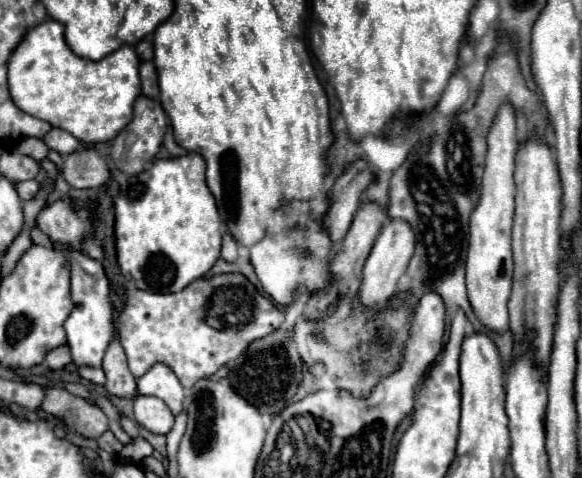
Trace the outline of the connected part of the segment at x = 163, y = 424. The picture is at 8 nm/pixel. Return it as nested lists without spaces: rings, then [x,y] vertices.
[[[136,396],[134,418],[152,434],[168,434],[174,424],[174,414],[160,398],[154,396]]]

